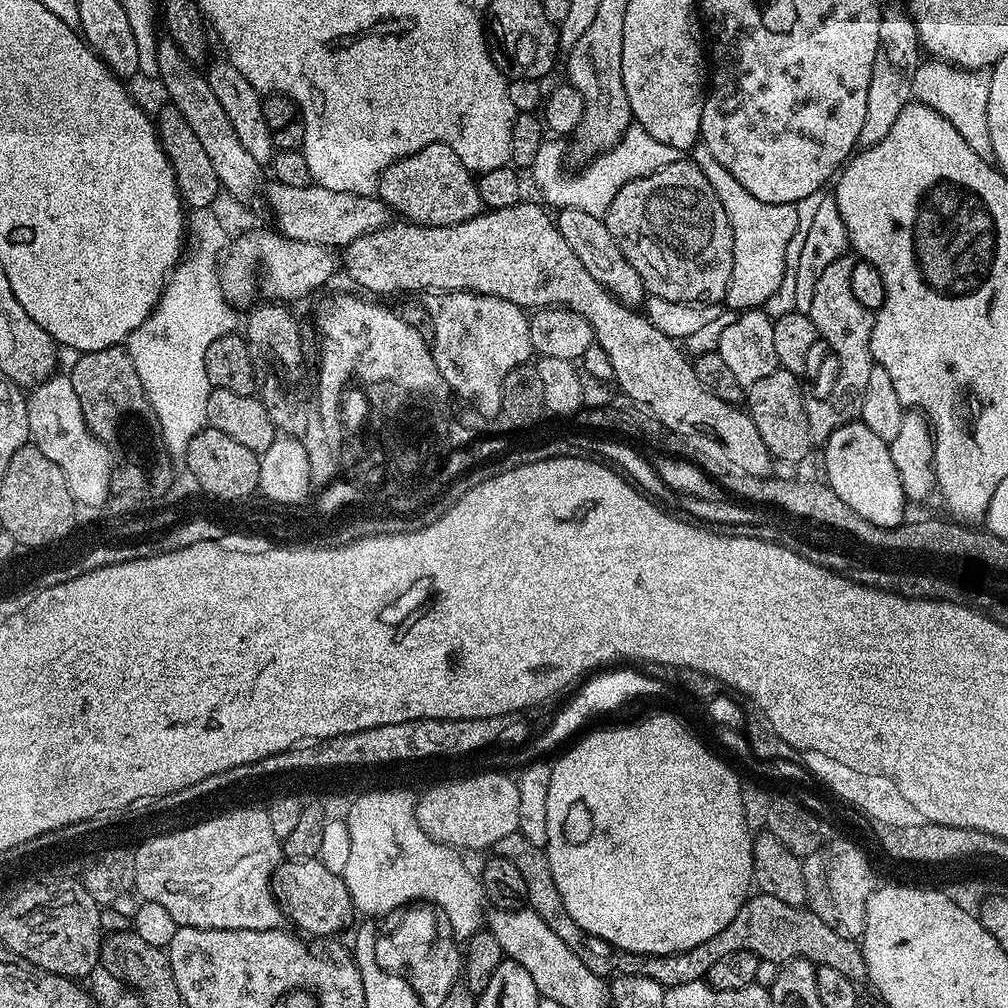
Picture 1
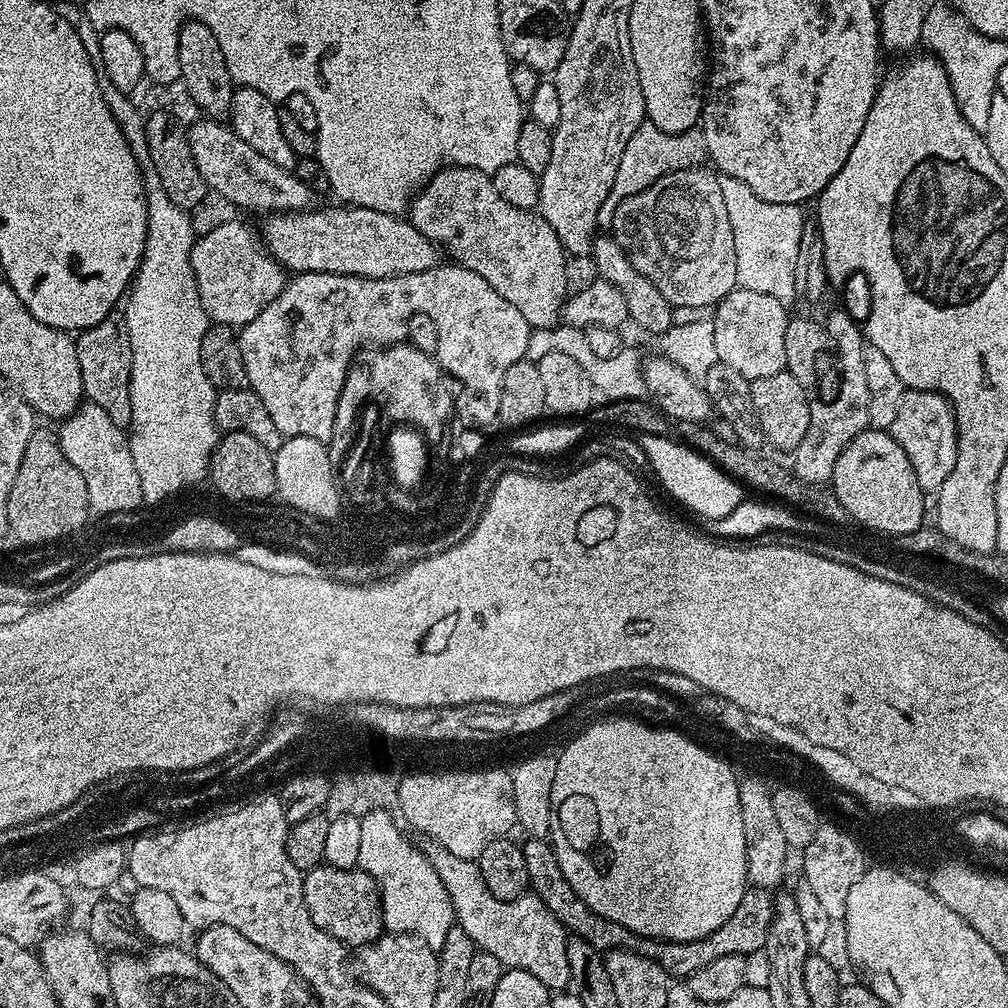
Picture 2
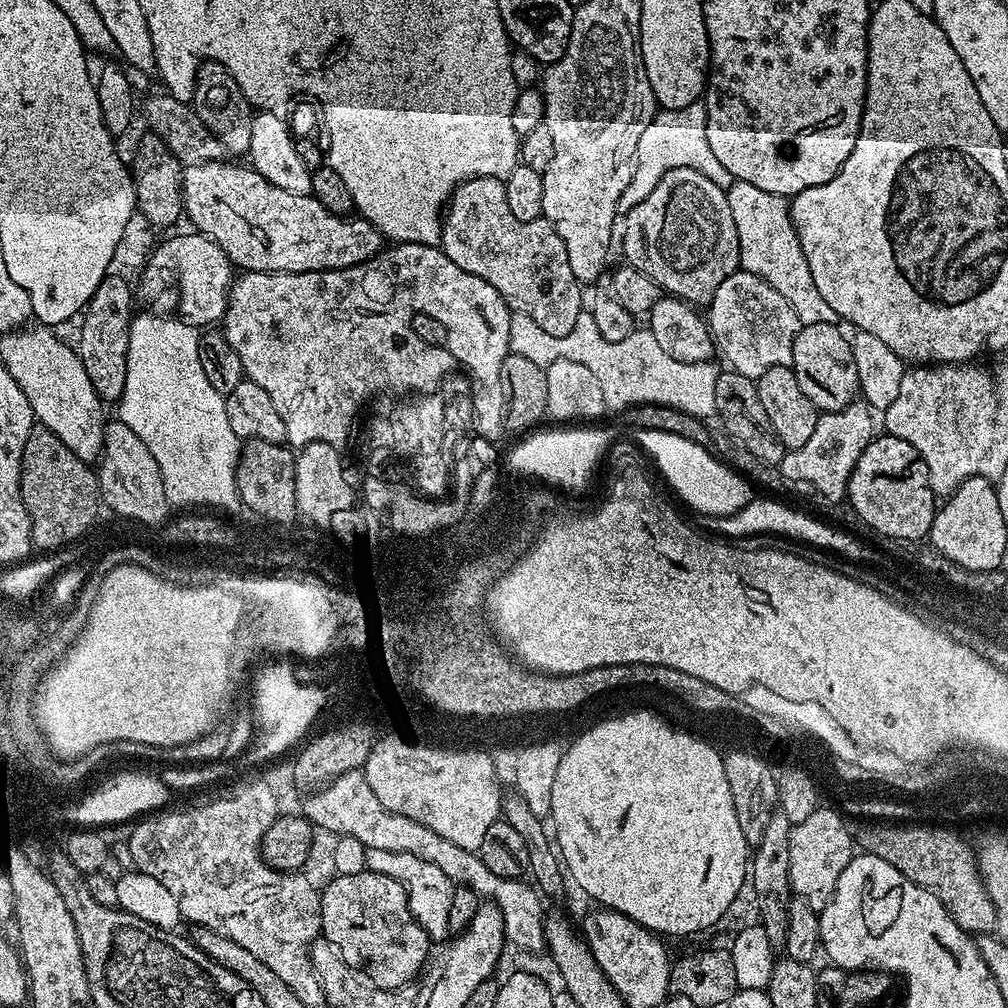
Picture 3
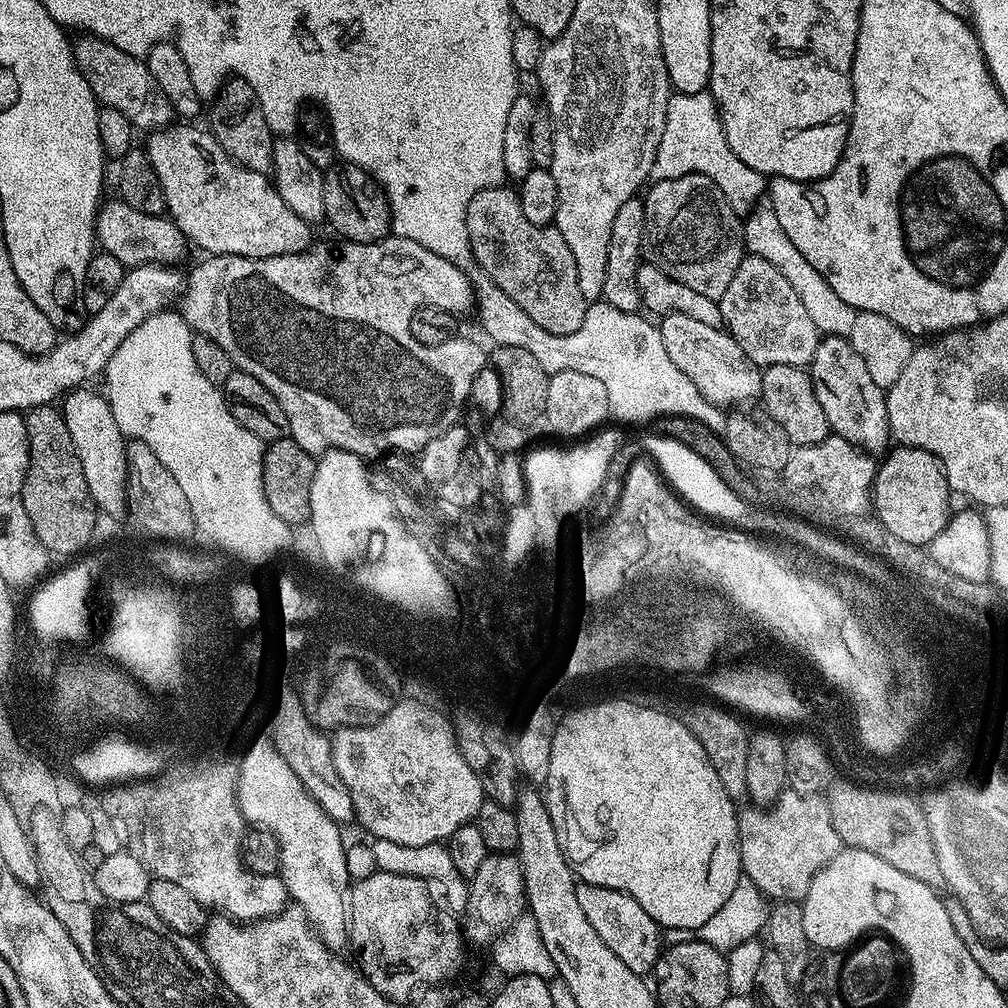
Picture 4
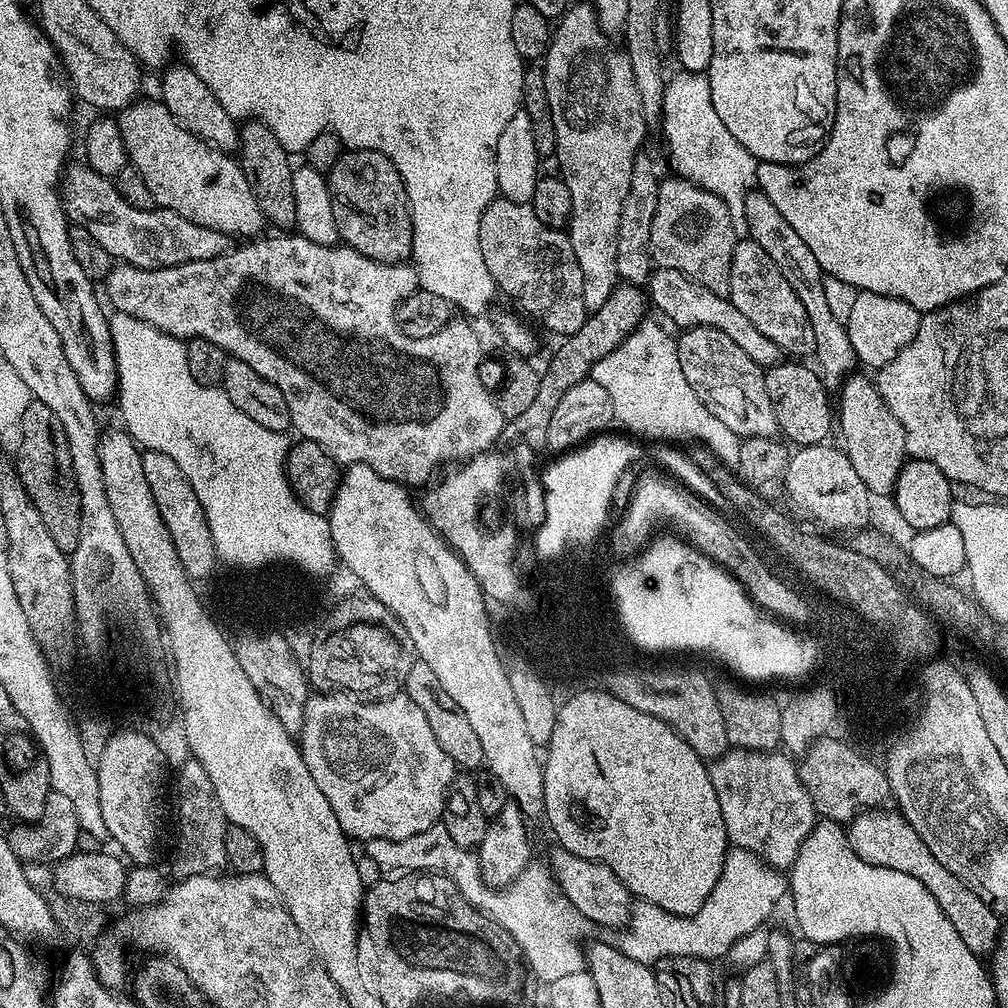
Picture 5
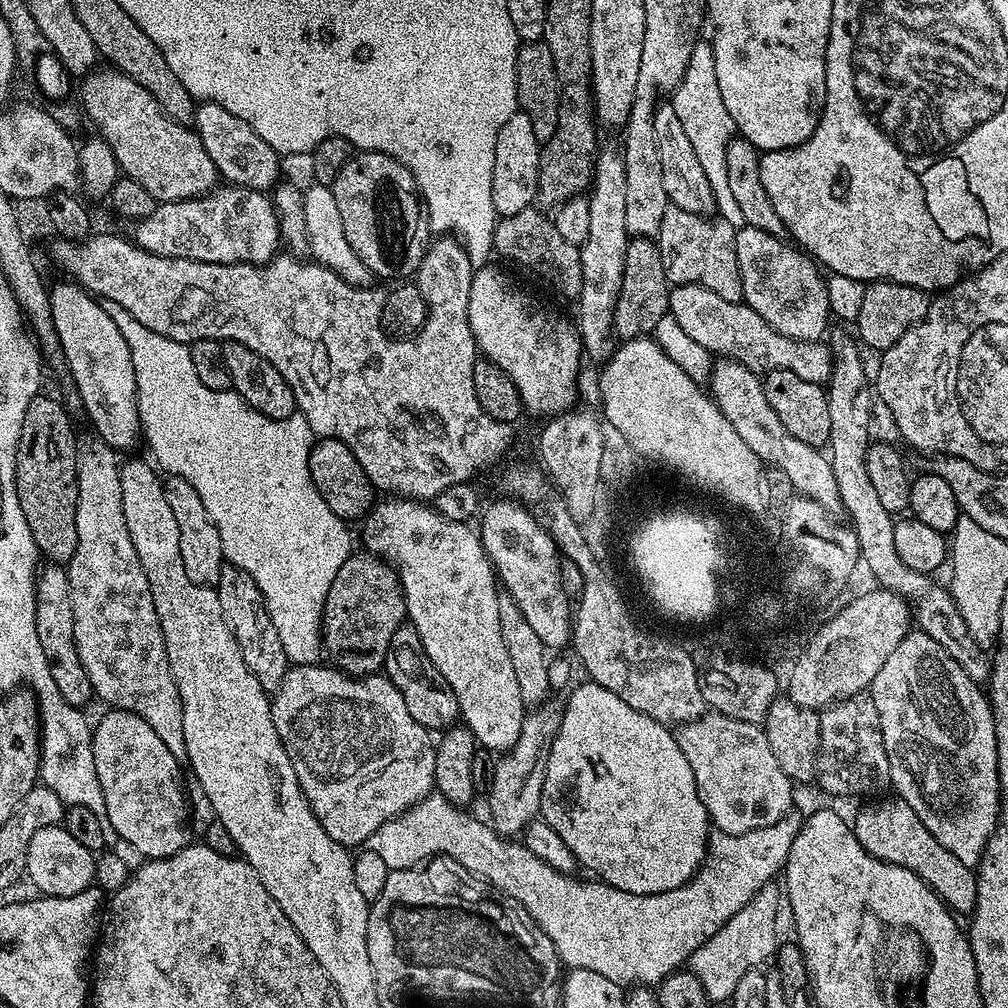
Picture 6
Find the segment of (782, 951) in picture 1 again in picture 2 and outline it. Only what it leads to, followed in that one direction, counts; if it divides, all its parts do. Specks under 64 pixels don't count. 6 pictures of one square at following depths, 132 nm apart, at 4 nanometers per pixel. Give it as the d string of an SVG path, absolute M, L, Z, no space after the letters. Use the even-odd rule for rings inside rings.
M528 838L522 844L522 858L526 858L526 874L531 895L537 896L554 918L564 927L566 933L571 934L577 940L585 940L601 952L607 954L616 948L630 950L634 954L642 954L642 958L650 958L650 962L658 962L662 970L670 978L687 978L694 975L702 966L715 962L718 958L727 956L746 957L752 952L759 952L766 942L766 934L770 930L772 921L772 898L773 893L763 888L749 886L744 889L742 902L738 902L738 910L714 930L706 938L698 938L690 942L674 942L673 940L655 940L642 934L634 934L634 930L626 930L626 926L618 926L618 922L610 922L610 918L602 918L566 882L566 874L562 874L562 866L558 866L556 851L551 843L544 838Z

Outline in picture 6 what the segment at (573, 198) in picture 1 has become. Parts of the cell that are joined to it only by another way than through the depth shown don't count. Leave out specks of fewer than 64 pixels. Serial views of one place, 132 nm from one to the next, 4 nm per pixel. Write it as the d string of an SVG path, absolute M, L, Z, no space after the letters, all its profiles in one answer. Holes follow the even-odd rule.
M707 39L696 41L694 50L690 54L690 64L686 66L686 74L676 91L671 93L670 102L674 111L682 121L686 130L686 138L694 146L694 154L706 178L710 182L710 190L716 199L715 211L719 219L730 222L735 228L745 227L742 213L730 190L726 179L726 146L734 138L736 127L726 111L726 105L722 102L722 93L718 90L718 74L714 71L714 50Z

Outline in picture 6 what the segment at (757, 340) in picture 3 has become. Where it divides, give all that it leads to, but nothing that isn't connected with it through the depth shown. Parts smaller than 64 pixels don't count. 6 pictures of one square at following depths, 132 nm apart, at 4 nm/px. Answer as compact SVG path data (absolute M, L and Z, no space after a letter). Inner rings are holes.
M747 226L736 230L736 253L738 274L742 274L743 303L766 318L766 322L774 326L778 334L799 340L820 340L829 331L828 285L825 277L820 277L821 269L811 256L787 239Z

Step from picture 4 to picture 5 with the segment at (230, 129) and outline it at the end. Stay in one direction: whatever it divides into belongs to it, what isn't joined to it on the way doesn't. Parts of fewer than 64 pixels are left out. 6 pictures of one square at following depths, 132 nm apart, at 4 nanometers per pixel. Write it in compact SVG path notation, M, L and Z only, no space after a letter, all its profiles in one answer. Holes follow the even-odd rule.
M249 118L239 125L240 142L238 145L238 163L241 172L246 174L246 182L250 182L254 198L262 210L265 221L273 224L276 230L292 230L296 226L296 215L294 214L294 182L292 181L293 161L290 162L290 153L274 138L274 134L262 121Z

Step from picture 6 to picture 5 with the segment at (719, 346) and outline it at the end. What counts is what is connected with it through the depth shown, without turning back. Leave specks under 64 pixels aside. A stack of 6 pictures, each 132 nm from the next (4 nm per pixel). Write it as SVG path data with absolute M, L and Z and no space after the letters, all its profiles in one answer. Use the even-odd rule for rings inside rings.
M657 267L648 278L646 295L651 307L657 308L665 316L665 321L673 320L677 329L710 326L714 330L722 330L726 338L734 338L734 342L738 342L738 346L742 346L742 350L746 350L746 354L750 354L750 358L761 368L767 370L772 365L781 363L782 353L779 346L770 342L770 338L766 338L766 334L762 334L758 326L754 326L754 322L750 322L750 318L746 318L746 314L738 310L738 306L734 306L727 296L714 294L714 290L702 286L697 280L691 280L686 274Z

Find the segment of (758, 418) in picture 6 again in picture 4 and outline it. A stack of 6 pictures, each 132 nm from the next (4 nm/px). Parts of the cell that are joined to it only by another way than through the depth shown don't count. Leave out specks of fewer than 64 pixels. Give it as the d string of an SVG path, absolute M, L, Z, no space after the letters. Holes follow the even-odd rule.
M670 314L663 317L658 324L662 334L662 343L666 345L666 354L694 386L711 404L717 406L744 406L747 400L756 400L760 395L761 369L734 342L734 338L724 328L706 326L686 314Z

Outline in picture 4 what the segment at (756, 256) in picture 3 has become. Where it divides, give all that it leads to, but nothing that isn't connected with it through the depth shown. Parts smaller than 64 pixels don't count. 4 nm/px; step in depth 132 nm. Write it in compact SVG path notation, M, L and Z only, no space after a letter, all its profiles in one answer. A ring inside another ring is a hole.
M760 206L749 212L743 225L745 249L753 256L766 258L766 262L770 262L770 266L774 266L778 270L778 274L782 274L782 278L786 278L786 282L790 282L790 286L794 286L794 294L798 294L798 298L802 298L802 306L806 306L806 314L810 314L810 319L814 321L814 326L819 332L824 336L847 338L850 330L854 330L856 308L842 302L842 298L838 298L838 294L834 294L830 282L826 282L826 278L822 278L822 274L818 274L818 270L814 270L814 266L810 266L810 262L806 262L806 258L802 258L798 246L794 246L794 242L790 242L790 238L786 238L771 207Z

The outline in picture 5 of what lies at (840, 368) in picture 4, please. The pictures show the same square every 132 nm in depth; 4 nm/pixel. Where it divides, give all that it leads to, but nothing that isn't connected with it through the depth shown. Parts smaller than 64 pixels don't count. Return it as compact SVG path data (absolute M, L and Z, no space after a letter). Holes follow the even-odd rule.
M860 375L847 377L838 389L838 432L844 435L842 447L850 458L850 466L854 466L868 493L876 498L891 497L908 456L906 430L902 430L902 422L894 418L894 410L890 410L882 394L878 394L875 383Z

